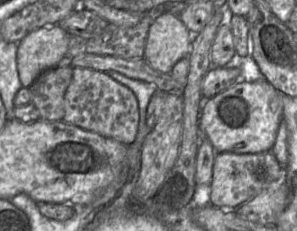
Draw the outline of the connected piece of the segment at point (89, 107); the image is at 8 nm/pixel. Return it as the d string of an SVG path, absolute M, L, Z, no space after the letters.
M74 67L65 98L63 121L128 146L136 138L139 126L138 102L134 93L107 73Z

